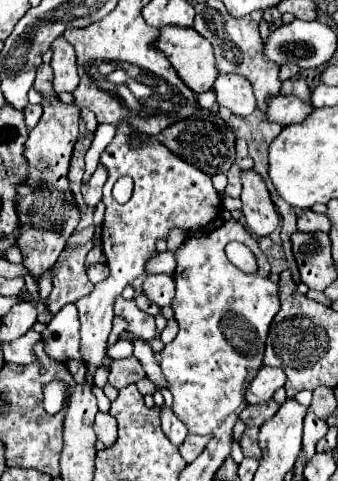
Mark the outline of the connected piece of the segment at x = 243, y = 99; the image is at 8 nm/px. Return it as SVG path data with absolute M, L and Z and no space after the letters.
M221 73L215 81L217 103L231 109L235 115L251 115L255 111L255 95L247 77L239 73Z

